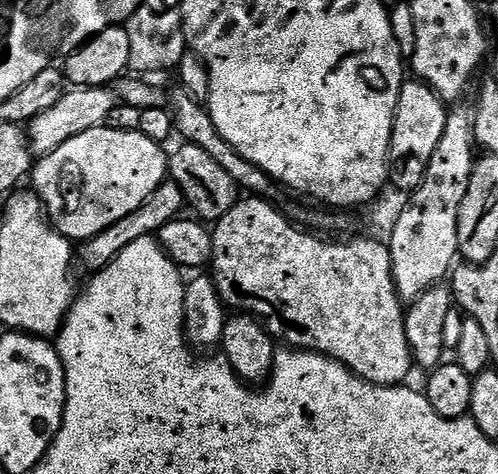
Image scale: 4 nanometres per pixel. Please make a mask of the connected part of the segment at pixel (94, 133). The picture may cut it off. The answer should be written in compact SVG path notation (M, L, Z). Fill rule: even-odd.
M107 126L91 128L86 130L86 134L70 138L70 142L62 142L62 146L58 146L58 150L49 156L39 157L30 173L30 184L39 196L52 227L73 242L83 242L102 234L114 226L114 222L138 210L138 206L142 206L146 198L150 198L150 194L154 194L154 190L158 190L158 186L169 179L169 153L164 151L158 142L146 138L146 134L139 131L127 132Z

